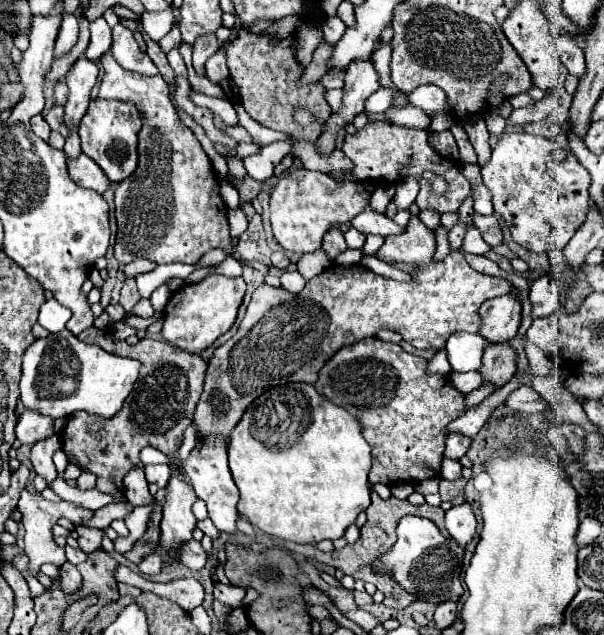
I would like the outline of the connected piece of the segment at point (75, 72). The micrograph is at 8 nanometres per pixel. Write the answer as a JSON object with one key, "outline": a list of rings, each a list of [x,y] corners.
{"outline":[[[80,57],[72,65],[72,69],[66,73],[64,81],[68,83],[68,103],[64,105],[64,109],[66,109],[64,121],[78,125],[86,113],[86,107],[92,101],[90,93],[98,81],[98,67],[96,67],[96,63],[88,61],[86,57]]]}

